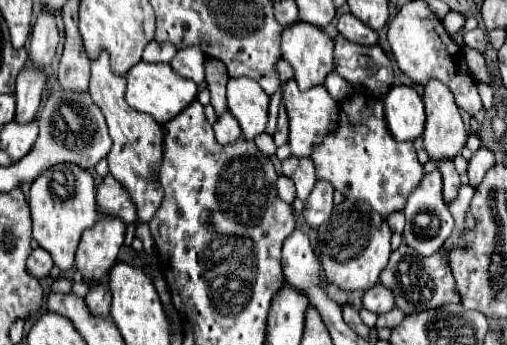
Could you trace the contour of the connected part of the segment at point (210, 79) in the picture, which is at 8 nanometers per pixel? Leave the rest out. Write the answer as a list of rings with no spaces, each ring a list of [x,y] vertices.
[[[210,58],[206,62],[206,82],[208,90],[212,96],[212,106],[216,114],[226,112],[226,82],[228,82],[228,72],[226,66],[220,60]]]

